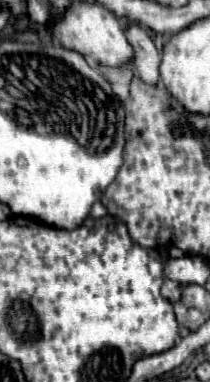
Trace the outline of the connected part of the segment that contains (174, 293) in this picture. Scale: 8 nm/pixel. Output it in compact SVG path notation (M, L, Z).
M166 280L162 284L162 296L166 300L170 300L172 304L176 304L180 300L180 294L182 294L182 284L180 282L174 282L174 280Z

